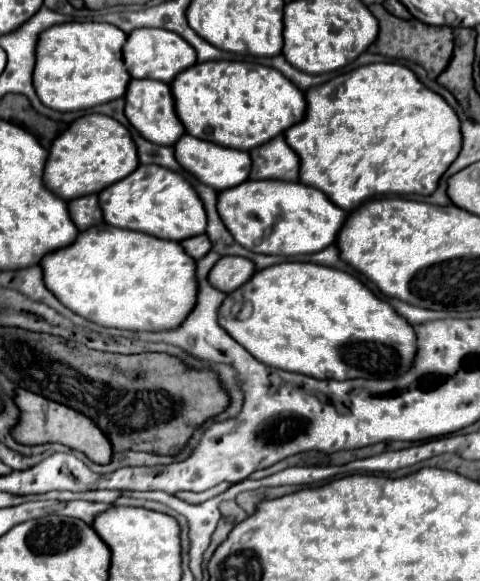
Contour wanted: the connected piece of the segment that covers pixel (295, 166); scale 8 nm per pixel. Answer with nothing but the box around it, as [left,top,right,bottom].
[249,136,299,180]

